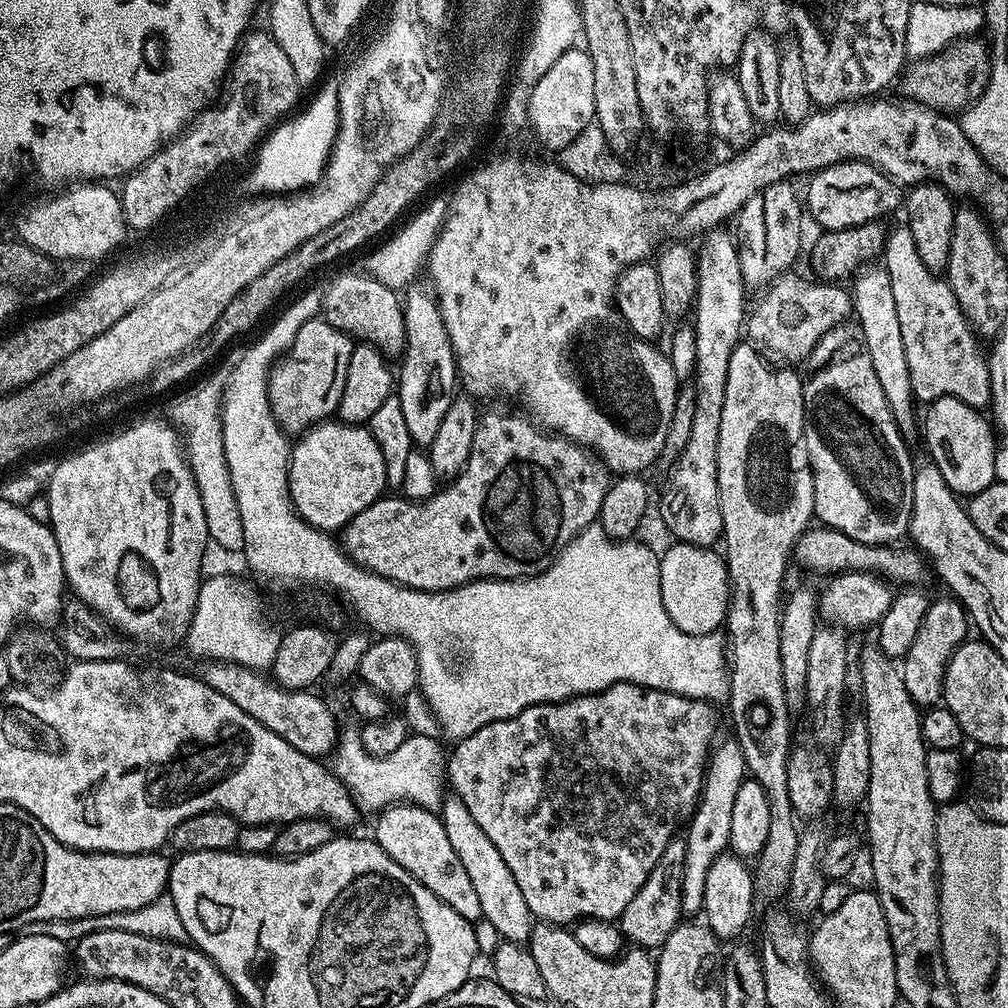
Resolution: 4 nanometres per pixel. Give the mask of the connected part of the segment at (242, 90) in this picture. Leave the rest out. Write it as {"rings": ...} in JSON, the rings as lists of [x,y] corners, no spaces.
{"rings":[[[252,30],[245,35],[240,47],[236,49],[226,92],[232,104],[260,104],[260,108],[252,108],[252,112],[260,112],[260,116],[272,116],[279,121],[296,108],[294,106],[302,93],[302,87],[294,76],[294,69],[290,66],[285,51],[278,46],[274,37],[264,30]]]}

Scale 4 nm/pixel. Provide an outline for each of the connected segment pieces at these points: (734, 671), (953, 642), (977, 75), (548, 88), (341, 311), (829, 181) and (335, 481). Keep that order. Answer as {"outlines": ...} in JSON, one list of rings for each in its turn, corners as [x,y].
{"outlines":[[[[741,342],[736,345],[734,354],[730,354],[730,370],[728,371],[728,377],[726,378],[726,402],[722,406],[722,426],[718,430],[718,502],[720,503],[720,509],[722,510],[722,526],[724,527],[722,533],[722,545],[724,544],[724,550],[722,549],[722,557],[727,564],[728,583],[730,583],[731,585],[731,597],[726,604],[726,659],[728,661],[729,670],[728,698],[726,701],[726,707],[728,707],[730,711],[732,711],[732,728],[734,731],[736,731],[732,732],[734,733],[734,739],[737,741],[737,743],[740,744],[742,756],[744,756],[745,758],[747,775],[751,777],[751,779],[756,780],[758,782],[758,786],[762,786],[762,790],[766,790],[766,798],[770,802],[770,835],[766,837],[766,846],[764,847],[764,849],[762,849],[762,851],[760,851],[760,855],[755,861],[754,875],[752,877],[754,894],[757,898],[763,898],[763,896],[776,896],[779,894],[779,892],[781,895],[782,893],[785,893],[787,891],[788,884],[790,883],[790,874],[792,873],[792,867],[794,866],[794,854],[798,850],[798,842],[800,841],[800,832],[798,831],[798,827],[796,828],[796,824],[798,825],[798,817],[796,813],[793,812],[792,807],[790,806],[790,790],[786,786],[786,778],[788,777],[788,754],[791,751],[794,742],[791,742],[792,726],[788,722],[790,709],[788,703],[786,702],[786,690],[784,689],[784,683],[782,682],[782,654],[778,654],[778,642],[780,641],[780,610],[782,602],[782,591],[780,592],[780,587],[782,587],[784,584],[784,571],[786,571],[788,568],[788,560],[790,564],[790,557],[793,555],[798,538],[801,536],[801,534],[808,531],[810,525],[814,520],[814,478],[812,477],[812,467],[810,466],[810,462],[808,461],[808,455],[806,454],[806,442],[804,441],[804,385],[802,383],[802,376],[799,376],[799,374],[796,372],[791,372],[791,370],[788,369],[791,367],[788,366],[780,366],[784,368],[771,368],[771,366],[768,365],[762,357],[760,357],[759,351],[761,352],[761,349],[757,347],[755,343]]],[[[945,595],[941,600],[933,599],[929,603],[926,618],[922,618],[918,634],[914,634],[914,646],[910,646],[910,650],[902,658],[906,694],[910,694],[912,701],[924,710],[941,703],[944,694],[944,675],[950,658],[956,653],[957,647],[970,636],[970,621],[965,608],[959,600],[951,595]]],[[[965,38],[957,40],[955,44],[949,44],[938,54],[915,61],[911,65],[913,68],[909,67],[899,81],[900,88],[904,91],[901,93],[917,104],[924,104],[927,108],[935,108],[937,112],[959,113],[967,108],[973,100],[977,100],[984,92],[984,87],[988,85],[989,45],[985,44],[980,41],[980,38]]],[[[583,47],[566,50],[554,66],[531,85],[528,94],[530,131],[548,148],[561,150],[581,134],[586,124],[596,118],[594,110],[594,66]]],[[[367,271],[344,272],[329,282],[328,289],[323,289],[322,292],[322,319],[330,326],[337,328],[339,332],[345,332],[347,336],[352,337],[353,341],[373,344],[378,351],[383,352],[389,358],[399,357],[403,353],[406,326],[401,297],[397,289],[382,286],[382,282],[368,275]]],[[[845,160],[842,164],[831,164],[828,168],[822,168],[811,177],[808,184],[808,200],[806,196],[806,212],[813,216],[824,232],[837,232],[854,226],[871,224],[879,221],[879,216],[888,216],[892,211],[899,209],[902,204],[902,188],[896,181],[865,160]]],[[[321,422],[291,445],[288,489],[292,505],[310,526],[329,534],[339,533],[349,520],[385,495],[388,479],[382,450],[367,427],[343,422]]]]}

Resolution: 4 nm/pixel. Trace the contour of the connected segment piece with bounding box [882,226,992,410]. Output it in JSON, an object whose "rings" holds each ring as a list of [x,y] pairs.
{"rings":[[[900,226],[887,233],[882,264],[888,269],[890,287],[894,289],[894,306],[902,325],[902,346],[906,346],[913,397],[931,402],[949,396],[966,402],[971,408],[987,409],[992,399],[988,357],[983,351],[980,353],[981,341],[968,325],[947,279],[929,270],[926,262],[918,258],[914,234],[910,234],[908,227]]]}

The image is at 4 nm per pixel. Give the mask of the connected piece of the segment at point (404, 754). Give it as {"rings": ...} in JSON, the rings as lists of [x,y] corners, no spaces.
{"rings":[[[418,688],[404,696],[402,704],[403,718],[413,736],[404,740],[394,754],[372,756],[366,746],[362,746],[355,731],[345,731],[331,753],[330,767],[334,775],[347,786],[361,809],[383,810],[394,804],[406,803],[439,813],[446,795],[446,752],[431,738],[441,737],[440,723]]]}

